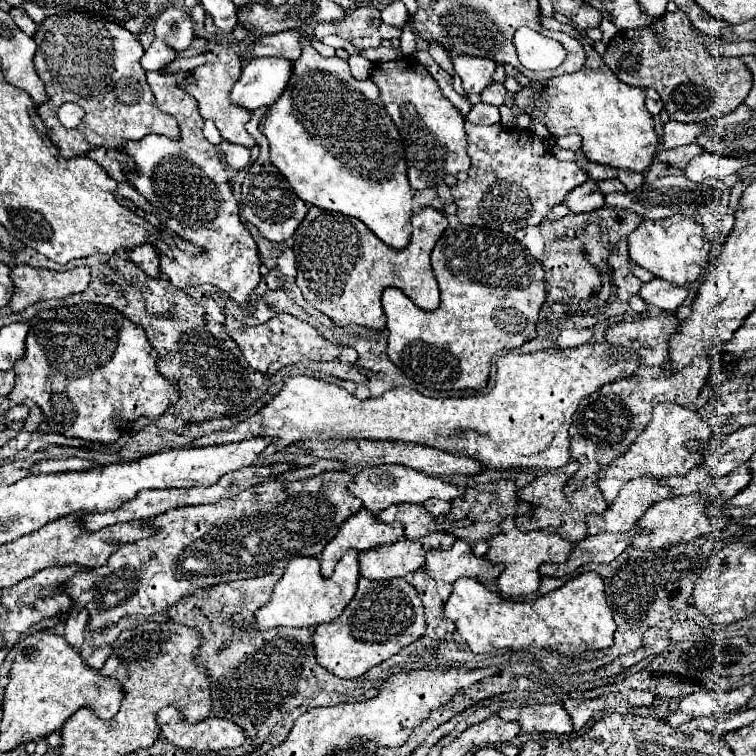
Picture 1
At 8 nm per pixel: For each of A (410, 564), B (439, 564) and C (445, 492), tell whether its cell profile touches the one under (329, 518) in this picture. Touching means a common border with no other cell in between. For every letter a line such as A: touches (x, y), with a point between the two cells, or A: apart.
A: apart
B: apart
C: touches (354, 495)

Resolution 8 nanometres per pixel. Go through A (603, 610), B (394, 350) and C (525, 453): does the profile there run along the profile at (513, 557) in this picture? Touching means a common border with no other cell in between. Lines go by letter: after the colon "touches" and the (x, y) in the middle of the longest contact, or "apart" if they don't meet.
A: touches (520, 598)
B: apart
C: apart

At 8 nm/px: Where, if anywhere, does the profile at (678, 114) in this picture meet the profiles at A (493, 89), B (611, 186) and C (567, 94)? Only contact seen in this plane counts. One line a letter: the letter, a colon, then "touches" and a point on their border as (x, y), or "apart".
A: apart
B: apart
C: touches (618, 77)

